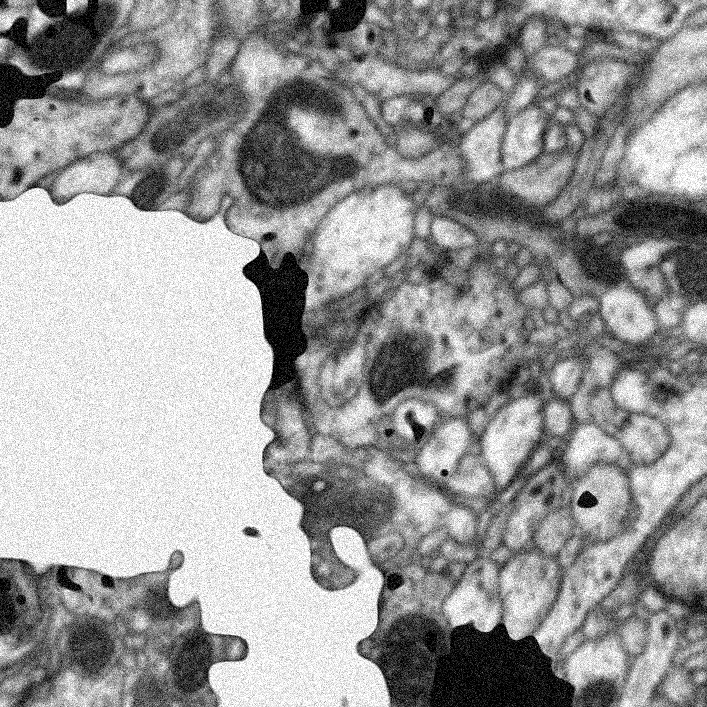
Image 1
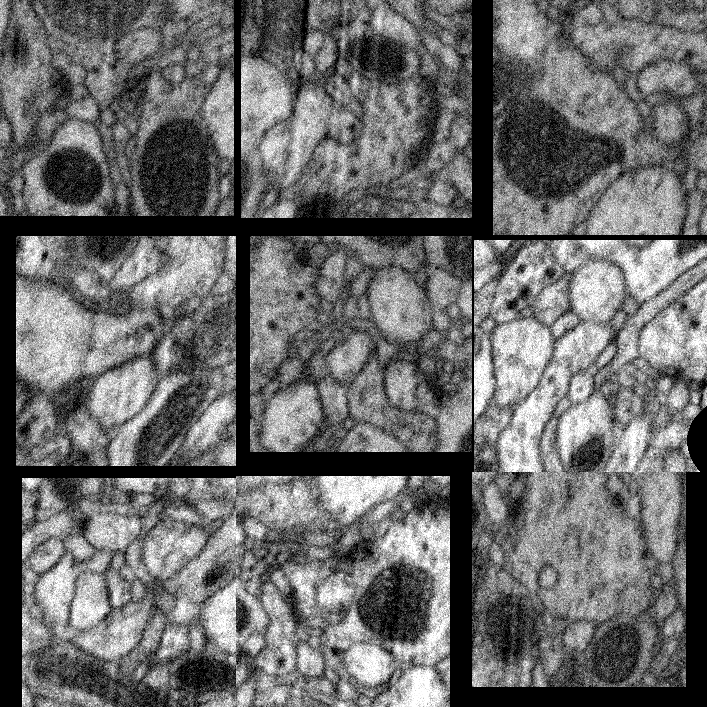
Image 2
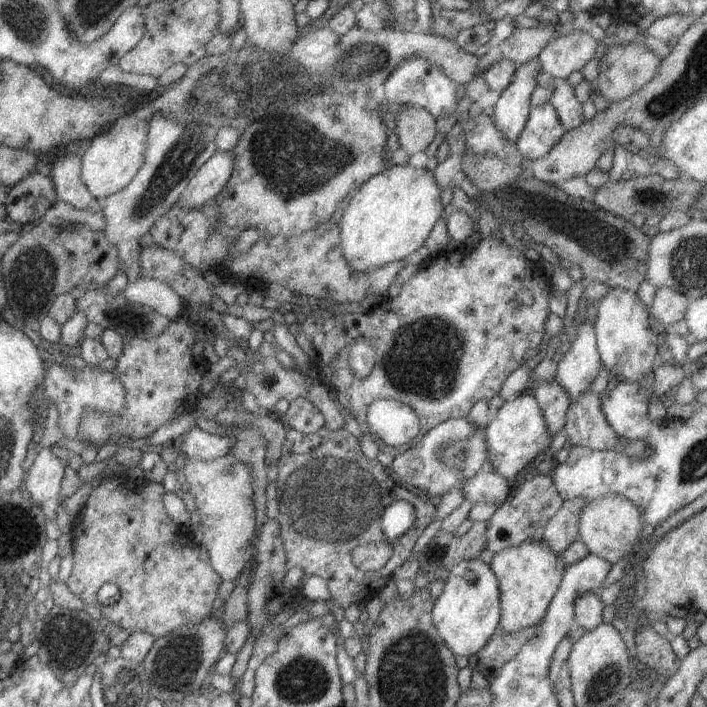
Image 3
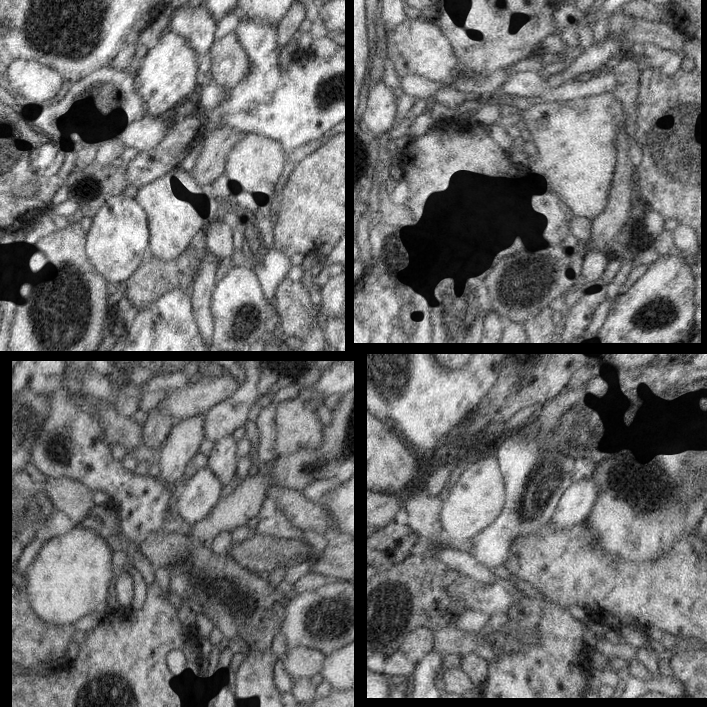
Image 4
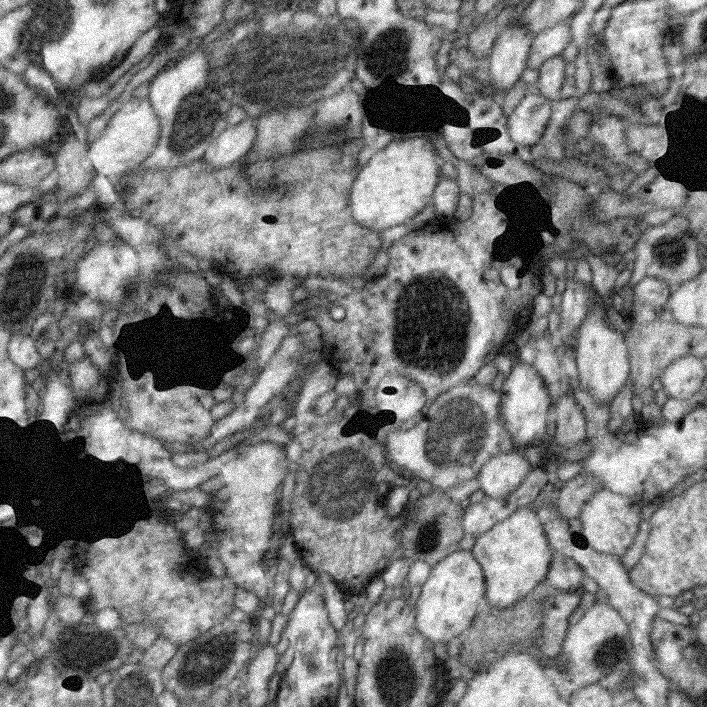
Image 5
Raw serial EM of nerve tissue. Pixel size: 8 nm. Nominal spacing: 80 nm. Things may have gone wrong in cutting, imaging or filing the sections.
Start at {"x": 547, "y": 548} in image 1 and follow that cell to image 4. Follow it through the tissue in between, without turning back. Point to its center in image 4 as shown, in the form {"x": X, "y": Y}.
{"x": 211, "y": 163}

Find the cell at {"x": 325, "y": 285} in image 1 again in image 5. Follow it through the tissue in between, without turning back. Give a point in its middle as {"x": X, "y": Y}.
{"x": 399, "y": 180}

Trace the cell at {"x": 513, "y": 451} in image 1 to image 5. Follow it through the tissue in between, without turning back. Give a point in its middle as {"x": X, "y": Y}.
{"x": 524, "y": 401}

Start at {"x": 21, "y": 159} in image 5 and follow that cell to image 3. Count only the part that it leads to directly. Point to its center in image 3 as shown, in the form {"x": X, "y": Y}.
{"x": 2, "y": 163}

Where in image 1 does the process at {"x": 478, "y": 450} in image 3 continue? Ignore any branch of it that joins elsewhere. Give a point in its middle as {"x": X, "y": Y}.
{"x": 438, "y": 458}

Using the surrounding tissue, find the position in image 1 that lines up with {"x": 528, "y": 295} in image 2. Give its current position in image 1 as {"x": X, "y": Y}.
{"x": 537, "y": 518}

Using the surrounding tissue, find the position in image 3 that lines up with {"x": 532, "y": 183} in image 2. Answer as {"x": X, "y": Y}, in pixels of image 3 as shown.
{"x": 279, "y": 187}

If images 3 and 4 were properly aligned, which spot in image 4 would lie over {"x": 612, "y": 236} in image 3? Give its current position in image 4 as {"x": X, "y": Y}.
{"x": 249, "y": 598}

